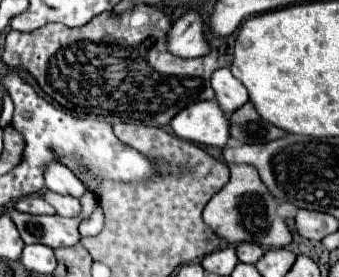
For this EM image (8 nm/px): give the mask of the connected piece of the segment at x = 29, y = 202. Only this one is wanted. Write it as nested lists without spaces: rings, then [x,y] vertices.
[[[26,196],[26,198],[18,200],[16,210],[28,212],[28,214],[56,214],[56,210],[52,210],[52,206],[48,202],[44,202],[44,198],[40,198],[40,196]]]

